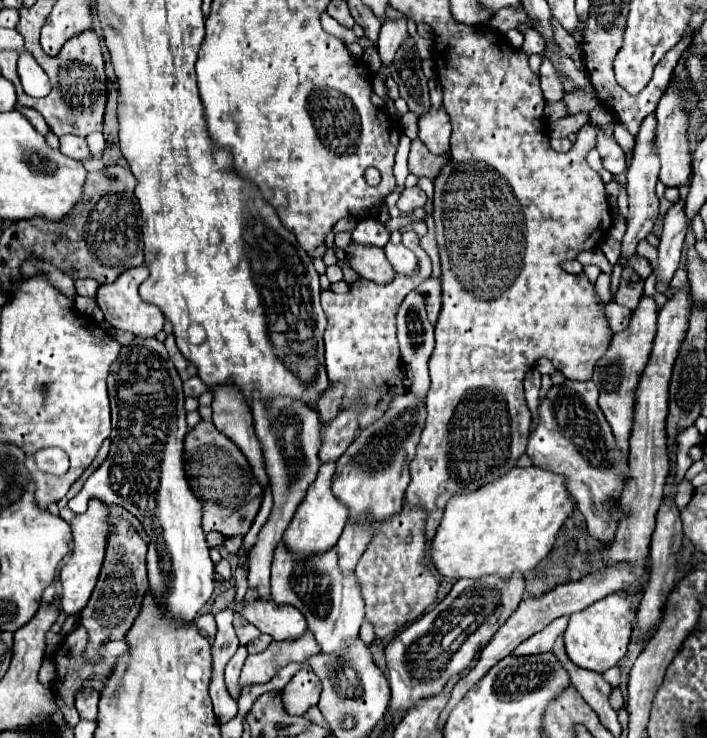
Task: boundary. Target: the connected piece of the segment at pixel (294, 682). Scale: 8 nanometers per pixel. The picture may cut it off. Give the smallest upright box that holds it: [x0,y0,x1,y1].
[283,664,321,716]

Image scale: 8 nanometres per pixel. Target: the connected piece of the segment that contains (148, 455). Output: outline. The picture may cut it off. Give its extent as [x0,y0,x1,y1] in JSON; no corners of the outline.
[69,338,215,624]

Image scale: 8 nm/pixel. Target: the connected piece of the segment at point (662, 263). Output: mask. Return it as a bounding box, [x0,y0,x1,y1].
[653,200,689,286]

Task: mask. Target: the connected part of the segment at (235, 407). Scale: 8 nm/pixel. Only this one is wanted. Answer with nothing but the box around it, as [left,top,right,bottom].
[213,386,267,488]

